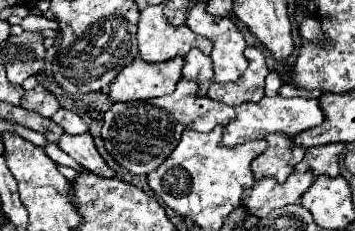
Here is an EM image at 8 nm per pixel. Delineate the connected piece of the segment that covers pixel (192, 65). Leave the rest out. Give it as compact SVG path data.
M192 48L192 50L184 56L184 60L186 60L186 64L184 64L182 76L200 82L200 94L206 94L208 88L214 84L212 58L206 56L206 54L202 54L200 48Z

